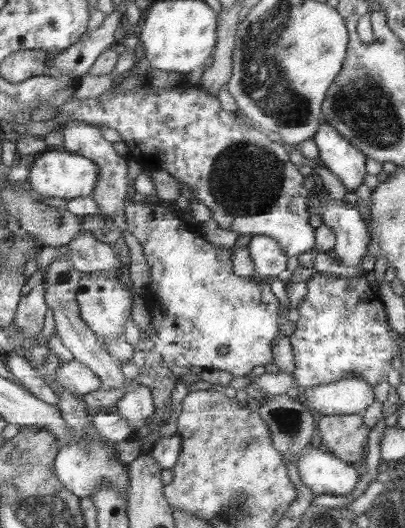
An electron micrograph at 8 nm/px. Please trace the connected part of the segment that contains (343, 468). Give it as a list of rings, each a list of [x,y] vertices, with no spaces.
[[[309,445],[298,460],[302,481],[315,496],[347,496],[359,484],[359,472],[331,451]]]

